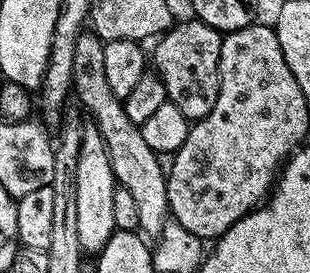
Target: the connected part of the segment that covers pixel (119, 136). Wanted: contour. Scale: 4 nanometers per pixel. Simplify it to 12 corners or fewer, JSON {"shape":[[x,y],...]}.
{"shape":[[76,38],[72,92],[104,138],[138,232],[170,213],[164,164],[108,87],[104,41]]}

